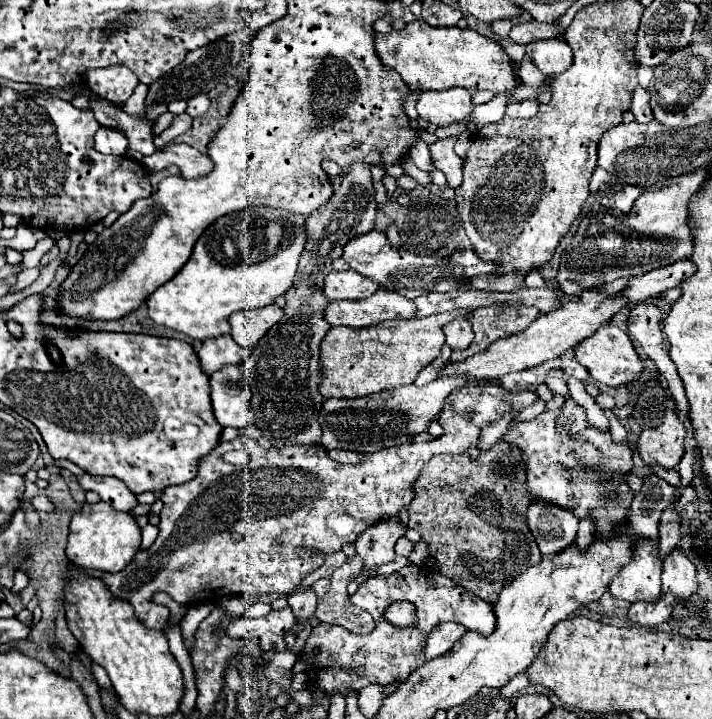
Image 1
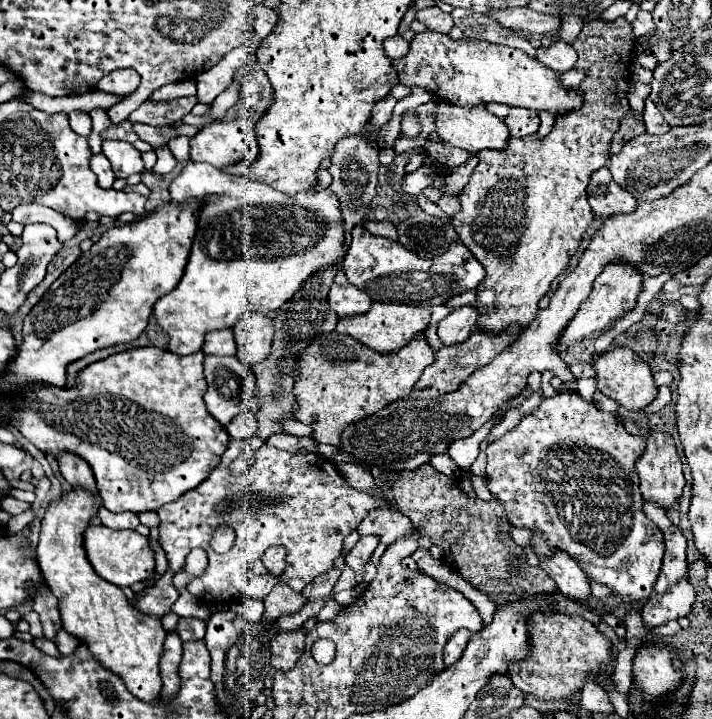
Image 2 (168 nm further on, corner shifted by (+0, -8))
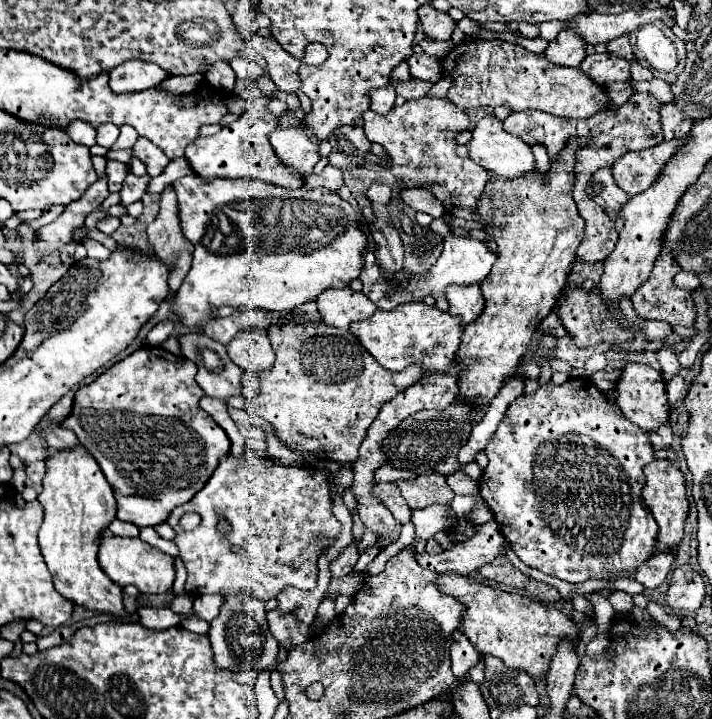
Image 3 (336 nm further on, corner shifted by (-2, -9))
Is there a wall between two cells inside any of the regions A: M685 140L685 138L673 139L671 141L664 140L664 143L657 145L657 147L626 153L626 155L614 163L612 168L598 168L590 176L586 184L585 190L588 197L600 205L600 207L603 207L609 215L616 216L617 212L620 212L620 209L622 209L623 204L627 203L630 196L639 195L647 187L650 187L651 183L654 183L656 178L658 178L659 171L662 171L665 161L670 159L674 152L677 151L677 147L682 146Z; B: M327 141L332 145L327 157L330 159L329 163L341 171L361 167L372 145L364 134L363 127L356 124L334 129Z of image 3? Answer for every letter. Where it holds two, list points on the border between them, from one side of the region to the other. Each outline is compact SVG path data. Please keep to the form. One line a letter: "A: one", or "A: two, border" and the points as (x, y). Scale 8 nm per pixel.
A: two, border (611, 168), (614, 183), (630, 195)
B: one

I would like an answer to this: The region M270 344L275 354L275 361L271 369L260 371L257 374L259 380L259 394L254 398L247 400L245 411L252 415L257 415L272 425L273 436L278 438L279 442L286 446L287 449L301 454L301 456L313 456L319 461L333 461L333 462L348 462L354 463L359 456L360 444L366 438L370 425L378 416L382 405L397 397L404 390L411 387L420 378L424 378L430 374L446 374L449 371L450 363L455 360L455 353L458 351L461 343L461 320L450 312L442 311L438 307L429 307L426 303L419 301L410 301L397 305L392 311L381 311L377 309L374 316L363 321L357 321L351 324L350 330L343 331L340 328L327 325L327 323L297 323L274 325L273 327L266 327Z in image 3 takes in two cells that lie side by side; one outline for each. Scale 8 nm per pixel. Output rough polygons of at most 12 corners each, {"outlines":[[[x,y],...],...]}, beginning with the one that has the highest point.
{"outlines":[[[419,301],[350,330],[384,369],[449,371],[459,318]],[[266,327],[245,411],[287,449],[354,463],[382,405],[422,378],[351,330]]]}

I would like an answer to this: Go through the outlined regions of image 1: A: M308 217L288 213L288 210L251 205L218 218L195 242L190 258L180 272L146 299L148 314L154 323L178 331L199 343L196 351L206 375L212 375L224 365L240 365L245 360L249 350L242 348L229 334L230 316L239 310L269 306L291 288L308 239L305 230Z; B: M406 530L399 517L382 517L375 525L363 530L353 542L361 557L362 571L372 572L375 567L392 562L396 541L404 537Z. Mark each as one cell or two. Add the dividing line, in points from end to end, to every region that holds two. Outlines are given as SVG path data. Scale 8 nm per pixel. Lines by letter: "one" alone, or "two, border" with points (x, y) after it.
A: two, border (228, 334), (222, 333), (214, 337), (206, 337), (198, 342)
B: one

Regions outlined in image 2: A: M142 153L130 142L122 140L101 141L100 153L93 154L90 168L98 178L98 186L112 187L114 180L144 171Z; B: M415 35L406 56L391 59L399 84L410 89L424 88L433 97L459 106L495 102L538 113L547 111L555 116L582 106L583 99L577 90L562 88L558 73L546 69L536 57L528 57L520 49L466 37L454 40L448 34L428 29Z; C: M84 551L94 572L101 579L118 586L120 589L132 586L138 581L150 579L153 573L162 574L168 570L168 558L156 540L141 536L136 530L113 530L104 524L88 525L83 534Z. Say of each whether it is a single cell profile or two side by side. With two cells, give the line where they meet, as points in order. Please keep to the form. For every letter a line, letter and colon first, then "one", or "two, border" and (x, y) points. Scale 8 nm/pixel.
A: two, border (100, 151), (109, 162), (111, 170), (117, 178)
B: one
C: two, border (149, 539), (149, 547), (154, 552), (153, 569), (155, 571)

